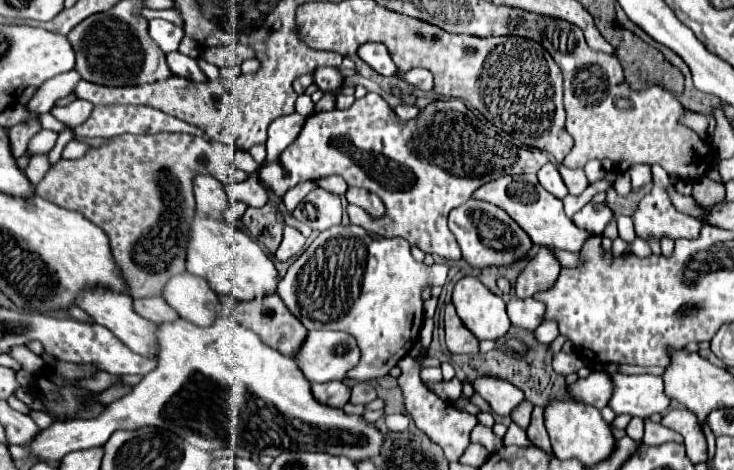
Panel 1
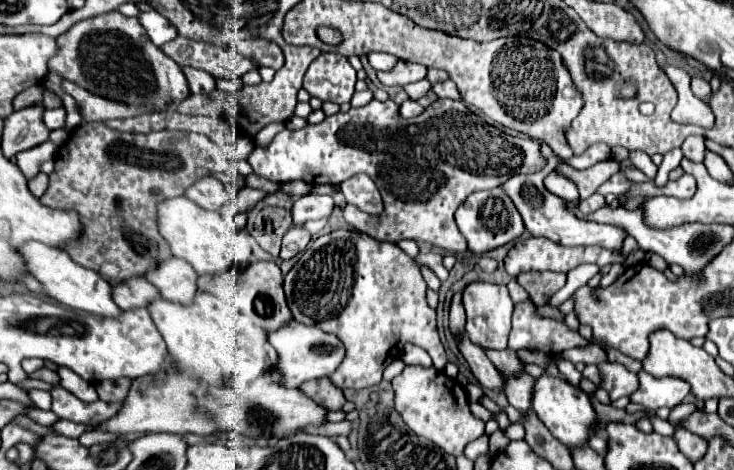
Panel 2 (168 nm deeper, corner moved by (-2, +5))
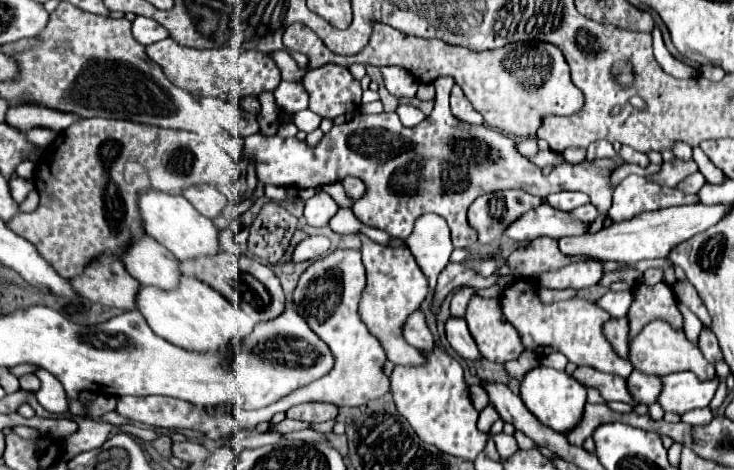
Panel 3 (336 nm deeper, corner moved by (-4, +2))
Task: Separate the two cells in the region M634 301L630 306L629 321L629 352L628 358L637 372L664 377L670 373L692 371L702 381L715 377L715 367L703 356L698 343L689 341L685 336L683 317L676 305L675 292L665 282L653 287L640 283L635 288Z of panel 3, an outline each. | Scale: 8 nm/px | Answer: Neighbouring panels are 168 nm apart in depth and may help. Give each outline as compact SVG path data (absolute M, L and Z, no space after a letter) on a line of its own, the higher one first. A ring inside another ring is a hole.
M665 282L653 287L640 283L632 290L634 301L628 314L629 340L637 336L645 325L656 319L667 321L674 329L682 329L683 317L676 305L675 292Z
M656 319L645 325L637 336L629 343L629 361L637 372L664 377L670 373L692 371L702 381L712 380L715 377L715 367L703 356L698 343L689 341L685 336L685 330L674 329L671 324L662 319Z

